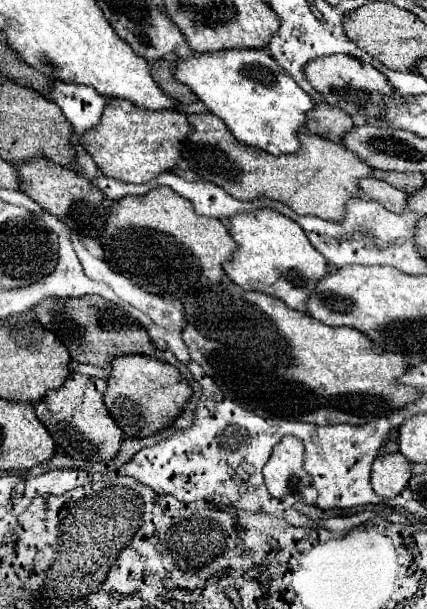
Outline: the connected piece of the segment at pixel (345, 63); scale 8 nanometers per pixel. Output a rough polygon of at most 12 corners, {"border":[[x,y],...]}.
{"border":[[334,54],[306,78],[328,104],[380,120],[394,86],[372,64]]}

